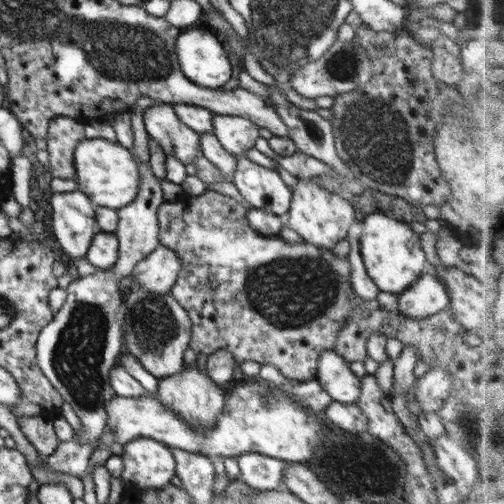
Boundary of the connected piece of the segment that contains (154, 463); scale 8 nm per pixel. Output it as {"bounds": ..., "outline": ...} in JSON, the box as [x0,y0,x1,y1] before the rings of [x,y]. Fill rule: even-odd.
{"bounds":[121,438,176,489],"outline":[[[148,438],[128,442],[122,454],[121,479],[143,489],[161,489],[176,476],[174,455],[166,445]]]}

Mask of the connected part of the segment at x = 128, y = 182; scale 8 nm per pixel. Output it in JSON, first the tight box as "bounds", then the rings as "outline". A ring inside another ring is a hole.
{"bounds":[74,138,141,209],"outline":[[[104,138],[82,139],[74,150],[78,190],[101,207],[119,209],[136,200],[141,173],[131,149]]]}

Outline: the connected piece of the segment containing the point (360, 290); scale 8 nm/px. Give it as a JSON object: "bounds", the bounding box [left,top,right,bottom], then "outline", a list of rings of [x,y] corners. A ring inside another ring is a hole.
{"bounds":[347,239,381,300],"outline":[[[349,239],[348,241],[350,241],[350,252],[347,259],[350,261],[350,282],[352,288],[362,300],[374,300],[381,290],[366,272],[366,267],[360,254],[359,240]]]}

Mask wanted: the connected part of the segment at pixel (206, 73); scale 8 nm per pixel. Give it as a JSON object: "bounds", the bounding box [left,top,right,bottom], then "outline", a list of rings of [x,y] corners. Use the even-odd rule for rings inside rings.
{"bounds":[176,27,232,89],"outline":[[[195,27],[182,30],[176,42],[180,70],[194,84],[220,89],[232,78],[232,64],[219,35]]]}

